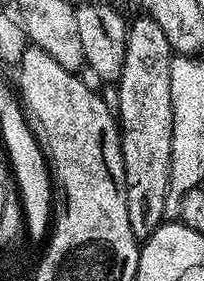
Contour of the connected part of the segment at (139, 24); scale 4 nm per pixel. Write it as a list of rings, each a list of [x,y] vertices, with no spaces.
[[[141,16],[131,21],[126,35],[126,55],[122,65],[122,75],[116,87],[119,106],[116,118],[120,123],[122,139],[122,159],[126,173],[126,203],[128,204],[128,224],[132,224],[134,237],[139,240],[149,238],[150,233],[161,226],[167,217],[166,193],[170,190],[170,148],[172,146],[172,98],[170,96],[170,60],[172,51],[168,36],[164,36],[160,24],[149,16]]]

